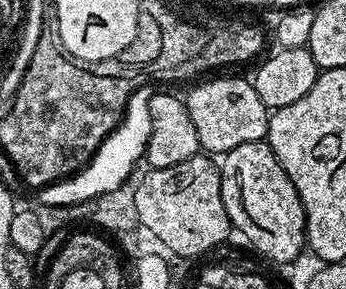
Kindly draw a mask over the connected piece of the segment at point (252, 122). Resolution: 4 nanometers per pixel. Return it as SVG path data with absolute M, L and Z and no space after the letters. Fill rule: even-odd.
M212 79L209 83L200 83L186 95L186 102L201 148L213 156L223 156L238 149L238 145L259 143L268 134L270 109L249 80L247 83L244 79Z

